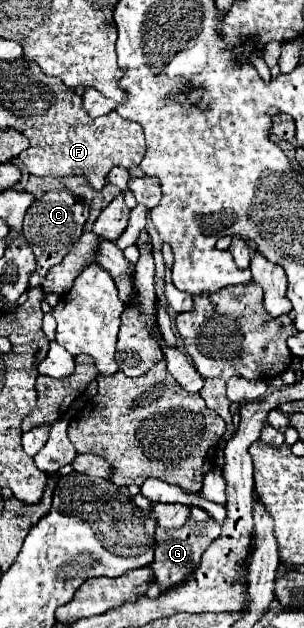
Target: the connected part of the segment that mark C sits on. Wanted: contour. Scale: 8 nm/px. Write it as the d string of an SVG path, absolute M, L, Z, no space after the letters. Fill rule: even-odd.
M70 190L48 192L42 198L34 200L34 204L28 208L24 216L24 236L30 240L32 252L38 262L36 272L30 276L30 286L42 286L46 272L54 264L60 264L66 252L70 252L70 248L78 242L78 238L82 236L84 224L86 224L86 202Z

